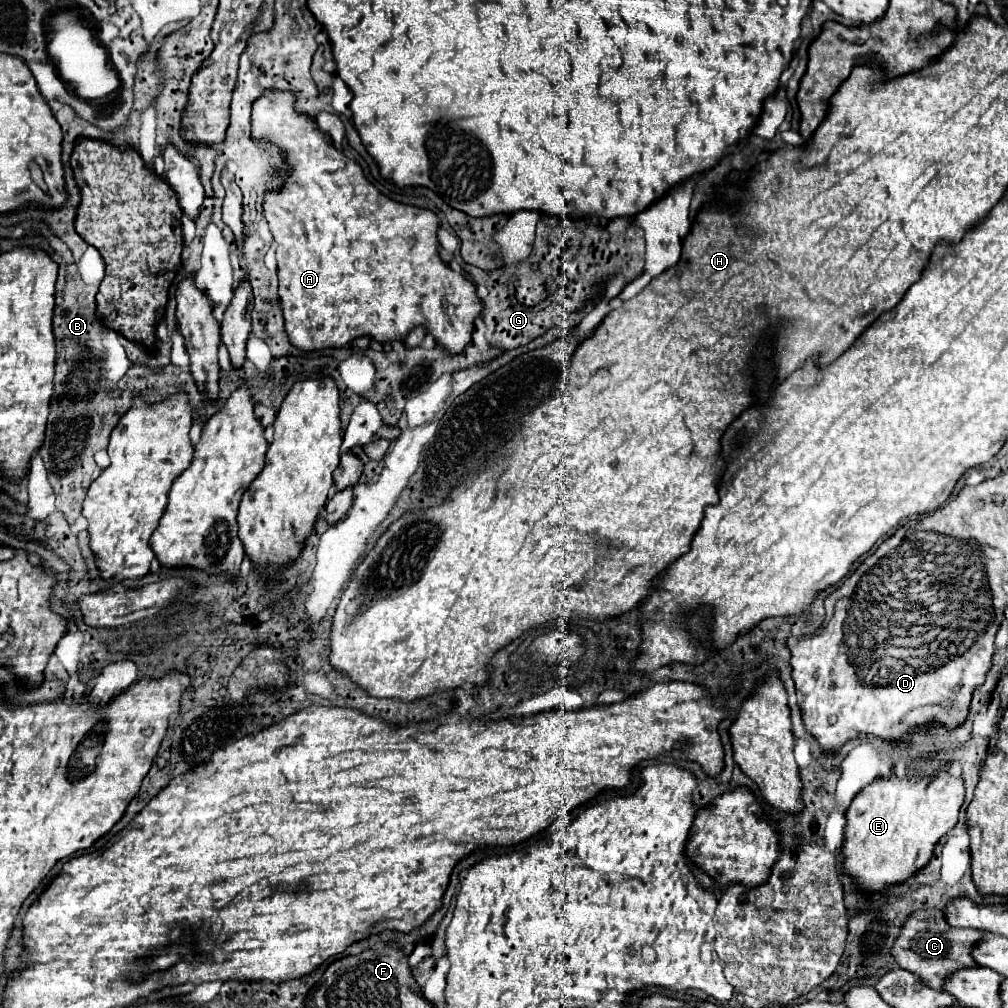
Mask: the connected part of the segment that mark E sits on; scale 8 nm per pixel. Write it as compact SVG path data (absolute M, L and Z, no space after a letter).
M951 764L941 766L931 776L907 774L899 778L889 774L875 778L847 810L845 872L867 892L879 892L889 884L907 880L929 862L937 840L957 824L963 798L965 782L961 776L951 776Z

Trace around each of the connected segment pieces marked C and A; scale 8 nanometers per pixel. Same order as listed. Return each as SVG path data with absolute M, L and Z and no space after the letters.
M917 910L903 924L901 934L891 948L891 956L903 970L919 976L927 986L941 990L951 970L961 966L975 966L971 958L971 946L977 942L977 938L981 938L979 930L949 926L941 910Z
M265 90L255 102L253 102L253 110L251 110L251 136L253 142L257 146L275 146L289 172L285 174L285 180L281 184L279 190L273 192L265 192L265 200L263 200L263 210L265 210L265 218L269 222L271 234L277 242L277 264L279 264L279 296L281 296L281 308L283 308L283 316L285 316L285 330L289 334L289 340L293 346L297 346L299 350L311 352L311 350L321 350L321 348L335 348L335 346L349 346L357 336L371 336L377 342L391 342L391 340L403 340L407 336L407 332L415 326L425 326L427 332L431 332L435 336L435 340L445 346L449 352L461 352L461 348L465 348L471 342L471 332L473 332L473 322L475 318L481 314L483 310L483 302L477 296L475 284L467 274L459 274L455 270L451 270L449 264L445 264L439 258L437 252L437 226L439 226L439 218L435 216L435 212L431 212L429 208L417 208L413 204L401 204L395 202L391 198L387 198L385 194L381 194L363 174L363 168L355 162L349 160L341 150L337 150L333 146L333 142L327 138L327 134L317 126L317 122L303 112L297 112L295 108L297 104L297 92L287 92L287 90Z

